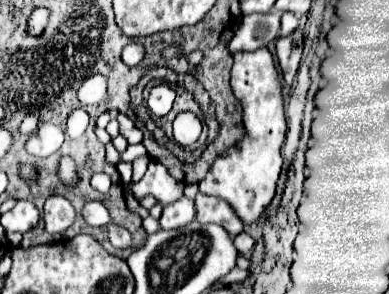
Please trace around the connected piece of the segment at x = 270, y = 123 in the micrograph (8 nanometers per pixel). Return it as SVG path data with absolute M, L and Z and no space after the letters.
M257 49L253 53L237 53L233 59L235 63L231 69L231 87L243 105L243 123L247 135L235 147L223 151L217 157L205 179L199 183L199 191L225 199L237 217L249 225L261 219L263 211L275 197L277 179L283 165L279 149L286 140L287 123L281 83L271 53L267 49Z

